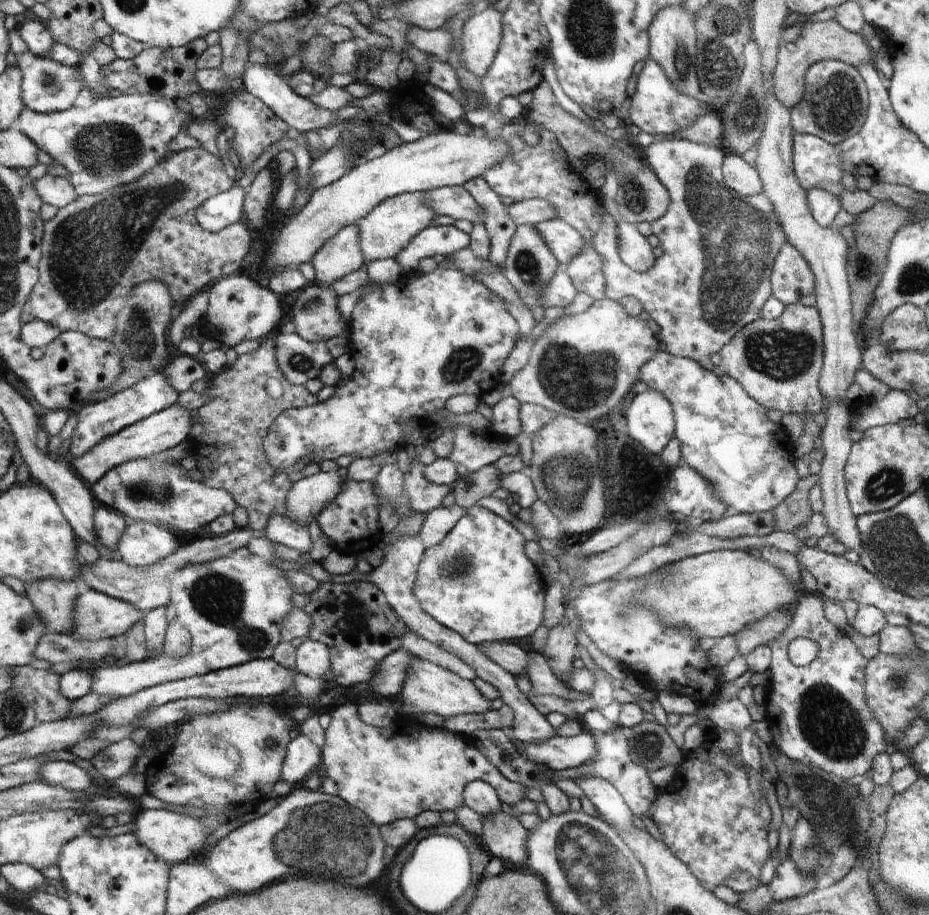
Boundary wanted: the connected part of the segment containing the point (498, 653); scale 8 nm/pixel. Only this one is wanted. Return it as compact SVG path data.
M491 642L477 645L477 647L498 666L501 666L510 674L518 674L522 670L527 672L527 662L529 657L529 649L512 642Z

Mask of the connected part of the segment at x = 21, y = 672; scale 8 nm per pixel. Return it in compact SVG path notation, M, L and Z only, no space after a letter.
M37 664L13 670L13 686L29 698L34 710L37 710L40 723L60 721L72 713L74 701L62 692L62 677Z

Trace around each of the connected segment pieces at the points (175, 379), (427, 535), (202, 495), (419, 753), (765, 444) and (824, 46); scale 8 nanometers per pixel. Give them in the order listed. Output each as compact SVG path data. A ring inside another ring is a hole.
M176 353L173 362L170 362L163 371L175 389L182 394L192 389L199 380L208 376L206 369L201 360Z
M440 505L425 513L425 519L419 532L425 548L438 544L456 526L458 520L467 513L467 510L458 505L450 507Z
M157 454L148 458L142 457L111 470L100 482L92 486L98 503L137 521L176 524L170 529L178 528L184 532L196 532L198 528L216 521L217 518L232 515L238 510L239 504L229 490L209 487L204 482L186 479L184 472L188 470L183 464L181 468L166 466L154 462L152 459L156 456Z
M347 703L339 706L331 714L332 721L325 730L325 743L321 748L321 764L327 778L332 778L338 786L338 795L346 803L358 807L376 825L388 825L401 819L413 819L426 811L437 813L455 811L462 806L465 786L478 779L494 788L499 799L510 806L525 799L524 785L509 781L476 748L474 740L425 726L416 718L398 715L390 726L376 728L367 725L358 716L358 706Z
M660 350L640 367L640 372L640 380L648 385L648 389L665 394L673 406L676 419L674 437L679 440L684 462L713 482L717 487L717 495L730 507L730 513L773 511L800 484L800 446L786 434L786 426L768 420L768 409L754 399L736 379L721 370L711 371L694 359L669 355Z
M834 18L826 21L810 21L785 27L781 33L777 48L777 63L772 72L772 84L775 97L788 109L794 108L804 98L805 74L818 61L834 59L850 63L852 66L873 63L875 53L866 38L846 30Z

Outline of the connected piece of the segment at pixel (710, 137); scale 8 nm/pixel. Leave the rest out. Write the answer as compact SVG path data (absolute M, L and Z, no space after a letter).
M718 111L705 114L697 121L687 127L686 130L678 134L682 139L686 139L698 144L710 145L724 148L723 122Z

